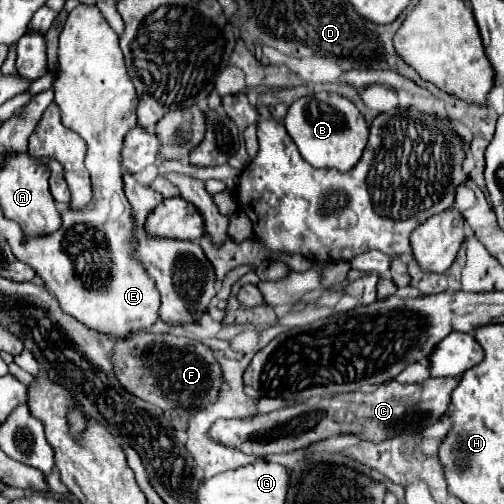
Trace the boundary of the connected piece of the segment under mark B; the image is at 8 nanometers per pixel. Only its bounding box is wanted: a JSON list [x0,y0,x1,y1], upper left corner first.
[284,93,368,171]

